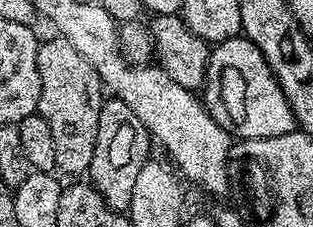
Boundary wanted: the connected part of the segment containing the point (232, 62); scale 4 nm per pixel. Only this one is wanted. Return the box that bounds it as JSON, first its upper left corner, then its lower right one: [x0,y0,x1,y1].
[208,36,297,139]

